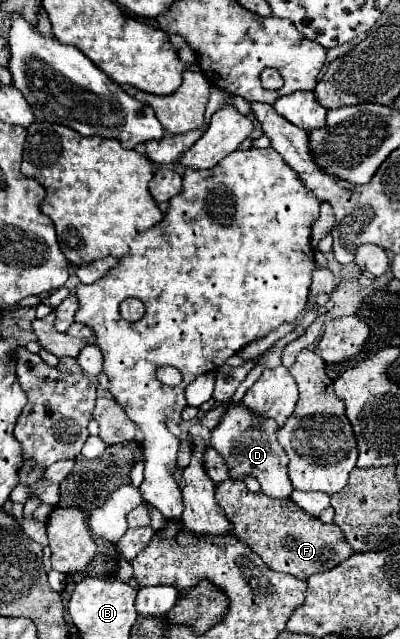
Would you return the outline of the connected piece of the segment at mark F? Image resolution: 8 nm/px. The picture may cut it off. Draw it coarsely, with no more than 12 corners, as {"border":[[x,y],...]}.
{"border":[[216,486],[232,532],[270,570],[306,580],[354,554],[336,524]]}

